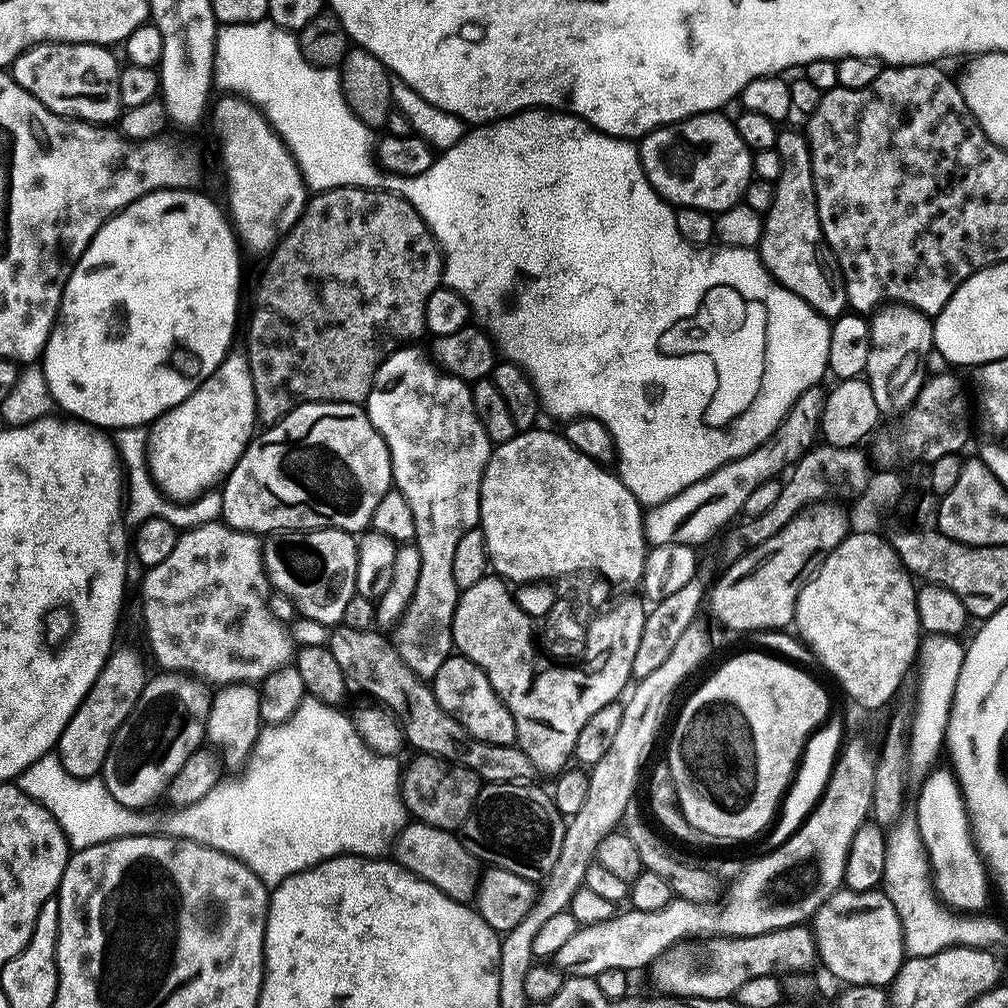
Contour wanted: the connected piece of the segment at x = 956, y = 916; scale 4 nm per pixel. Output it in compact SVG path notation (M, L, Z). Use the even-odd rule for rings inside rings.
M915 817L904 819L899 819L887 833L882 891L890 898L900 919L905 953L914 957L933 956L947 948L991 949L995 940L1003 938L1003 928L992 920L976 920L980 918L972 914L961 914L941 899L934 887L934 869L920 836L920 825L916 823Z

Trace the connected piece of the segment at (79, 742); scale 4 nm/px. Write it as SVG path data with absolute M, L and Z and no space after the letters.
M117 647L108 655L98 678L94 678L94 686L90 686L74 718L70 718L60 735L58 755L66 771L83 780L101 775L114 734L126 722L130 710L134 710L149 679L150 672L144 669L144 660L134 649Z

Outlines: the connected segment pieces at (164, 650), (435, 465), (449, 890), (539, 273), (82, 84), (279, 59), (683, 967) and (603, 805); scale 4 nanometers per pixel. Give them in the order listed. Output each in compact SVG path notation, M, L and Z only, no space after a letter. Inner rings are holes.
M223 522L217 524L200 524L189 532L181 531L178 536L179 542L174 546L170 558L166 562L158 562L158 566L147 569L142 583L144 590L144 628L148 631L148 644L156 655L156 660L161 664L161 669L181 674L193 674L216 686L226 684L240 684L243 682L259 682L265 680L268 675L281 666L287 665L294 656L294 645L284 640L280 644L280 624L272 617L268 609L268 592L270 582L263 572L262 563L262 540L259 535L250 532L240 532Z
M416 346L397 347L380 364L376 372L376 383L372 385L372 393L366 401L368 417L388 447L395 487L410 502L412 521L416 527L414 542L422 554L422 574L418 574L414 598L410 598L404 612L400 613L394 624L396 633L390 636L402 662L417 678L436 676L442 662L453 655L452 619L458 599L458 589L454 582L454 550L458 550L462 534L480 523L480 487L484 467L488 465L488 457L494 451L486 430L482 430L482 422L478 422L478 414L471 400L471 387L465 386L457 376L445 375L429 363L426 356L425 360Z
M412 822L398 833L394 856L403 868L411 868L416 875L442 890L450 898L468 902L477 895L478 885L482 880L482 868L476 857L464 848L459 835L423 822Z
M530 108L522 112L516 112L513 116L506 116L503 120L494 120L491 124L481 124L465 131L464 137L454 146L443 149L433 159L432 165L425 172L417 176L403 177L401 188L398 188L399 195L405 200L410 201L414 210L418 210L420 217L426 222L426 226L432 232L436 243L440 245L440 251L444 257L444 275L443 283L452 288L466 301L470 306L470 312L473 317L481 320L483 331L492 337L493 345L498 349L499 355L505 361L511 362L523 368L528 373L532 384L536 387L536 396L540 400L543 411L549 412L552 416L557 416L561 422L575 420L582 416L593 416L600 420L608 428L612 435L615 455L620 460L618 475L624 481L624 485L629 488L636 496L636 501L641 506L657 506L674 498L682 490L694 486L694 482L705 480L714 470L718 470L723 464L728 464L731 460L742 458L750 454L762 442L766 442L776 433L780 423L788 417L788 411L796 405L796 400L803 392L809 391L823 376L828 372L828 355L830 354L830 334L832 333L829 321L820 313L816 312L798 294L786 290L775 278L768 273L768 268L760 260L759 251L751 248L726 248L723 246L694 246L678 234L678 222L673 205L663 200L652 188L652 184L646 178L644 167L640 161L639 147L631 139L611 136L605 132L599 132L597 128L592 127L586 120L581 120L579 116L565 114L560 110L545 110L542 108Z
M36 44L32 48L27 48L27 50L11 64L10 71L18 82L18 86L22 86L27 92L34 94L34 98L38 98L38 102L45 104L50 111L74 120L87 120L89 124L103 124L108 126L111 125L122 112L120 99L118 98L118 74L120 73L121 65L119 63L116 64L116 56L112 52L115 51L113 51L111 47L102 44Z
M257 22L255 24L226 24L223 25L216 33L216 59L214 61L214 84L217 89L223 90L228 94L235 94L244 97L244 99L250 101L250 103L256 105L261 109L267 118L269 124L276 133L283 140L285 146L288 147L288 151L292 153L294 159L296 159L296 165L300 168L300 173L304 176L304 183L309 189L316 192L326 192L329 188L367 188L369 190L376 190L381 187L385 175L374 165L368 154L368 151L373 151L374 140L370 137L370 129L364 125L356 115L350 110L350 106L346 106L346 98L342 94L340 89L340 73L335 68L316 68L313 64L308 64L306 58L300 52L300 41L291 31L278 28L268 22Z
M796 924L792 928L775 928L757 936L708 934L703 938L685 938L671 944L650 965L657 993L668 998L710 998L727 1000L750 978L780 972L798 972L817 963L816 937L811 927Z
M700 622L692 623L674 650L670 650L670 656L666 662L654 670L649 677L639 681L631 689L632 697L624 704L622 714L622 726L618 726L618 735L610 750L606 750L604 757L596 764L591 765L588 777L588 793L586 803L582 810L570 818L570 823L564 830L564 841L562 842L562 854L558 856L558 862L554 864L554 870L543 881L544 892L540 898L537 897L523 927L528 930L535 930L542 926L554 914L565 911L571 905L574 894L583 885L586 878L586 870L597 859L596 851L602 842L611 832L617 831L620 819L636 792L636 779L640 776L640 767L648 760L652 747L656 744L656 735L664 724L664 715L668 712L668 703L676 692L676 687L703 662L712 648L712 640L708 637L706 629Z

